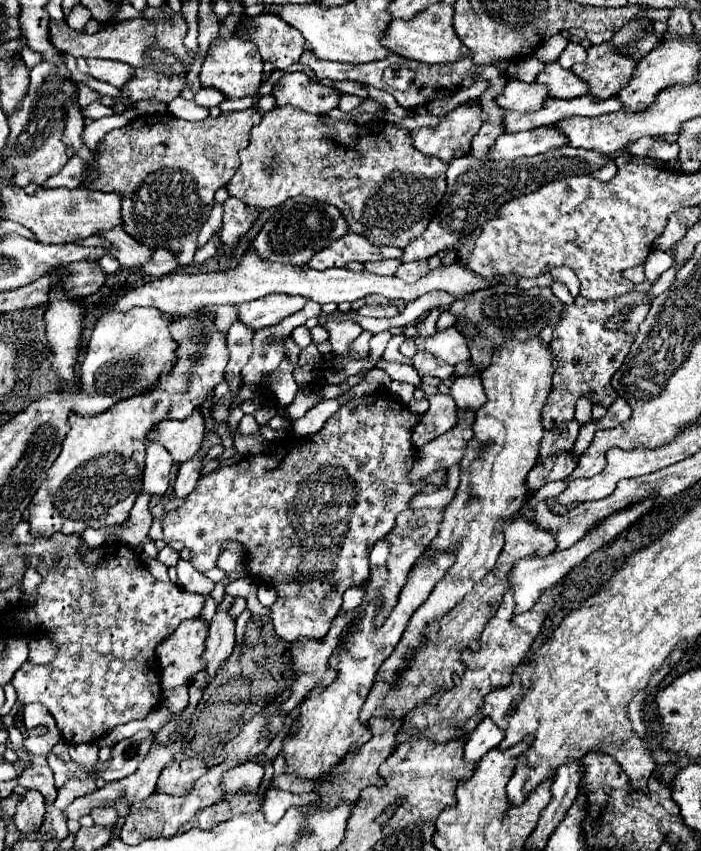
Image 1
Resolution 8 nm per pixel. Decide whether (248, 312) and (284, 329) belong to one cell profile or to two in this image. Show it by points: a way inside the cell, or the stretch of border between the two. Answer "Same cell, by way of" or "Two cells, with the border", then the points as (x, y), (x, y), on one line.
Two cells, with the border (254, 332), (258, 329), (277, 325), (286, 317), (298, 313), (298, 311), (304, 309), (309, 300)

